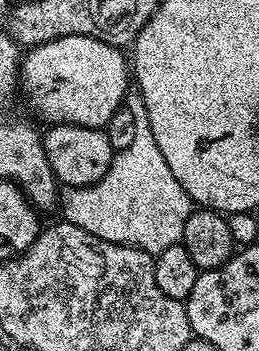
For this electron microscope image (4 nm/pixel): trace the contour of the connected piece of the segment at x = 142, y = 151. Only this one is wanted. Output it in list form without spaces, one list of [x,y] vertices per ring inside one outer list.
[[[135,104],[130,109],[136,120],[133,144],[116,153],[109,172],[101,180],[91,186],[72,186],[62,191],[62,217],[101,240],[136,246],[154,256],[184,241],[193,203],[185,188],[177,184],[177,176],[173,176],[169,164],[165,164],[165,156],[161,156],[161,148],[153,140],[153,128],[149,128],[149,116],[142,105]]]

